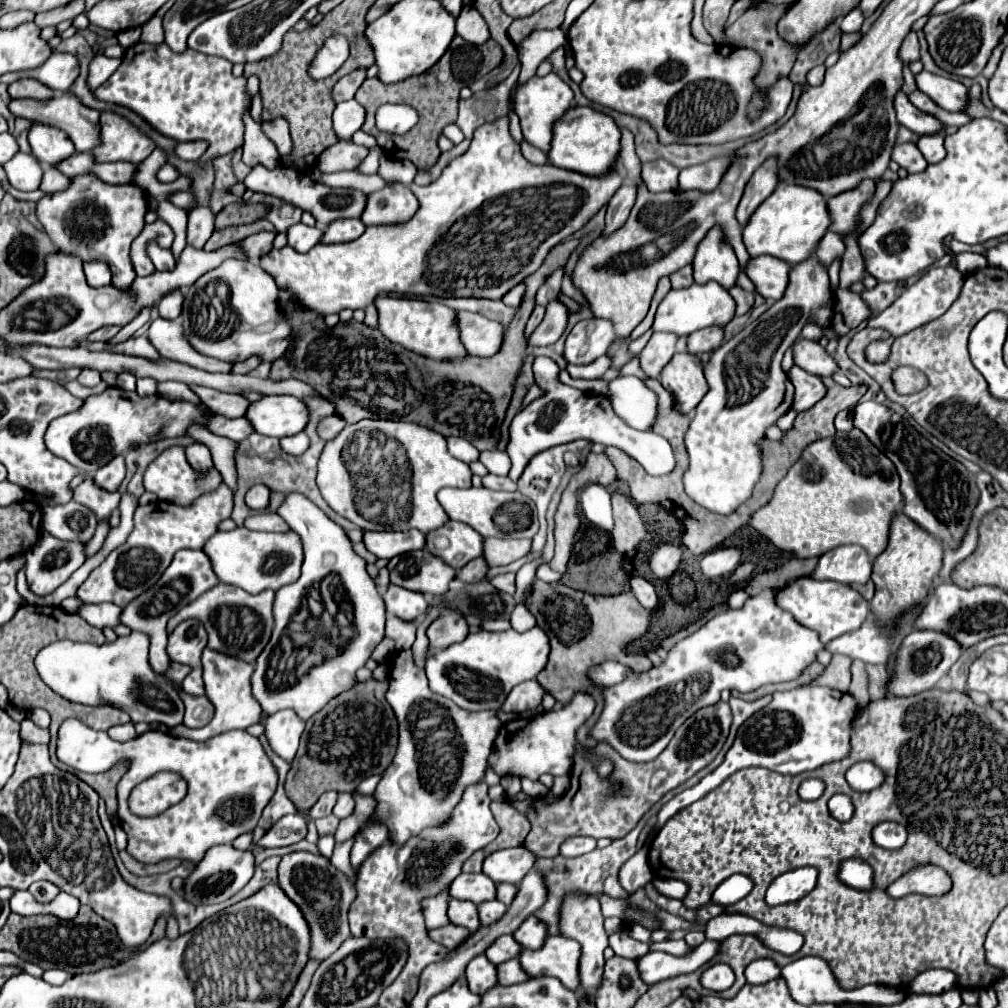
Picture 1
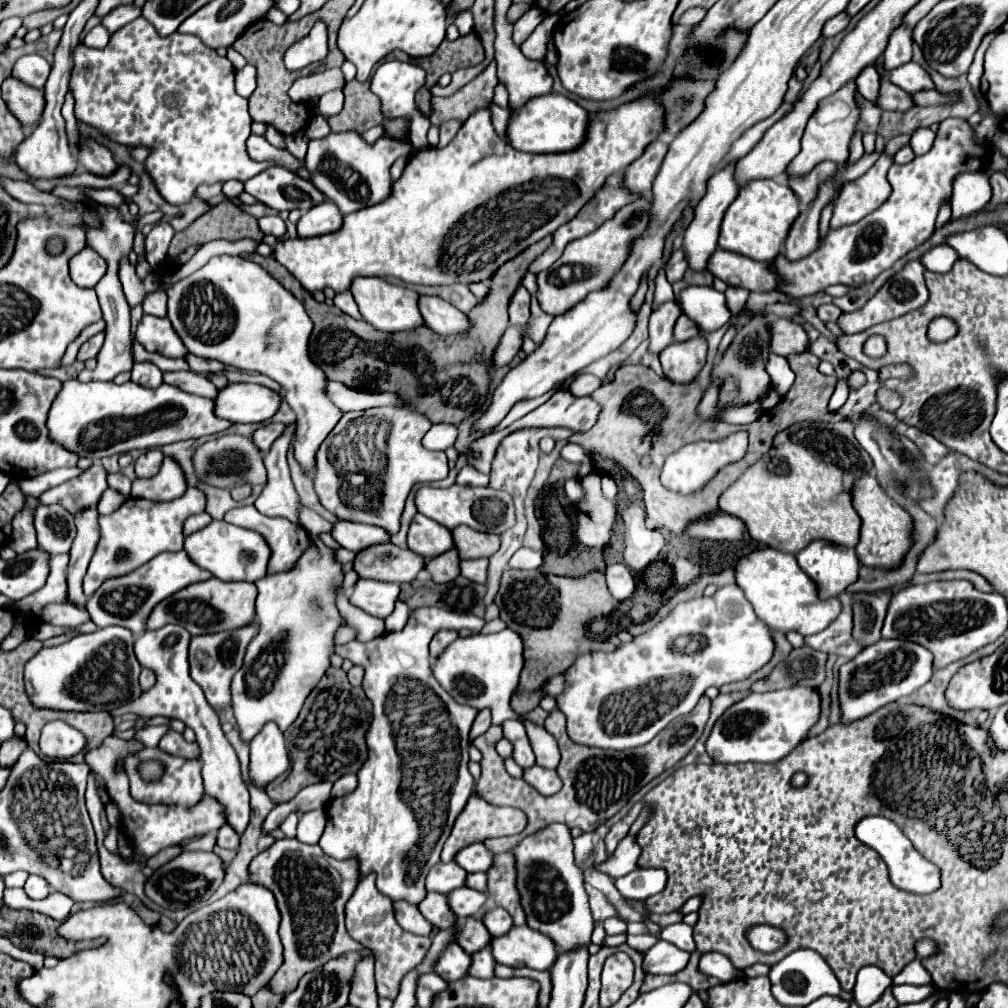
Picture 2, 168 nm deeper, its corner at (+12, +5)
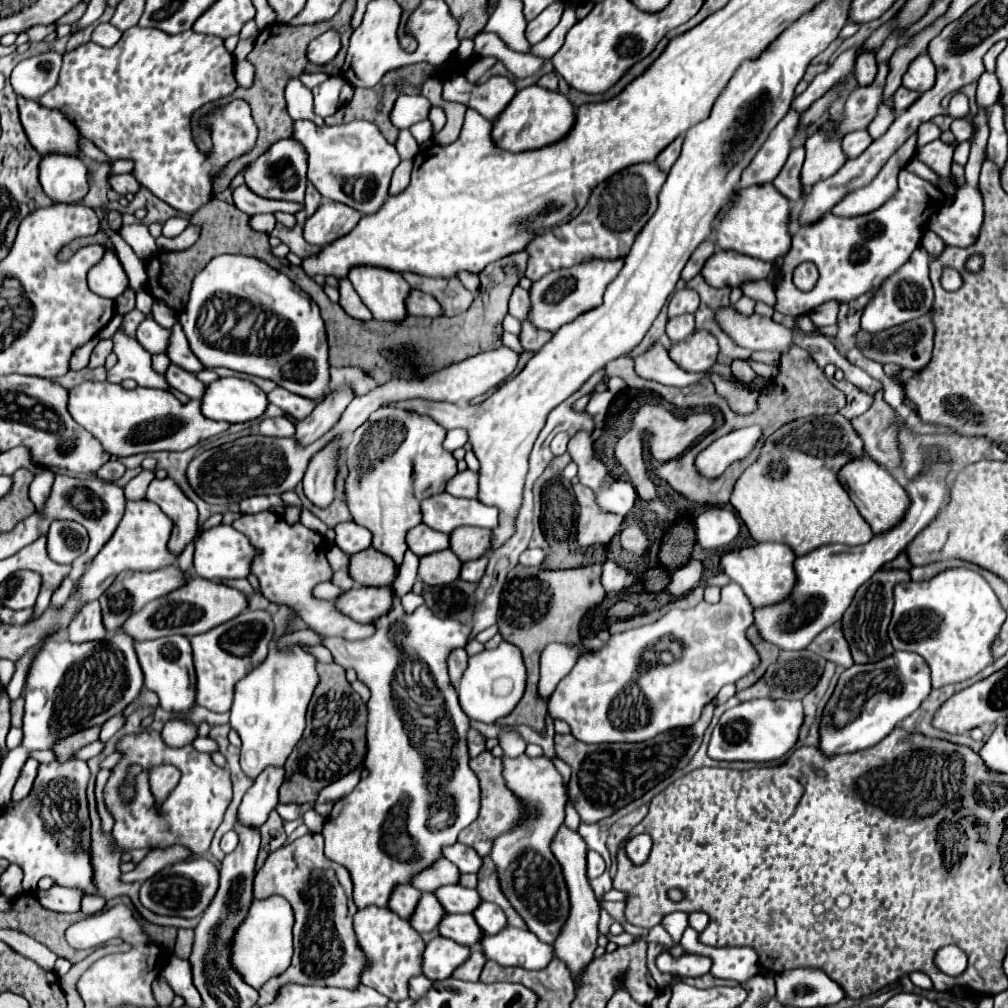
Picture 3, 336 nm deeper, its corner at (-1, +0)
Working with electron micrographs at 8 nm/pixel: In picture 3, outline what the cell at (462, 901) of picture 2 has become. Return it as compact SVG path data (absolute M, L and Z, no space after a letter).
M461 885L441 887L433 895L437 901L441 901L447 913L471 913L481 903L481 897L475 893L475 889L465 889Z

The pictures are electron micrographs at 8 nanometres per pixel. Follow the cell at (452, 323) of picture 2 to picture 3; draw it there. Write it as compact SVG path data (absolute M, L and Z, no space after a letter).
M411 289L409 301L405 301L405 309L409 309L409 315L429 315L429 317L441 315L441 305L431 295L417 289Z

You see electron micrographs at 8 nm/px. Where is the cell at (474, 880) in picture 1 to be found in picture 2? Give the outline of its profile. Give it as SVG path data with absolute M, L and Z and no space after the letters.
M448 862L448 864L436 864L432 870L430 870L430 874L428 874L428 878L426 878L426 888L430 890L430 892L440 892L440 894L448 894L448 892L452 892L452 888L462 888L462 886L466 886L464 884L464 880L466 880L466 876L468 876L468 872L464 872L464 868L460 868L456 862Z

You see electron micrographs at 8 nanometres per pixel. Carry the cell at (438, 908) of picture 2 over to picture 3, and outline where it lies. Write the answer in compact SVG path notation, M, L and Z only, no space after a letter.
M423 893L409 923L413 925L413 929L417 929L417 933L429 933L437 929L443 915L445 915L445 909L437 901L437 897L433 893Z

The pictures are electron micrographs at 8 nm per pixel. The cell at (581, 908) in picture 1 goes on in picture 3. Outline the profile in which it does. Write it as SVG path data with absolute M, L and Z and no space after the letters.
M521 753L519 757L503 755L503 777L507 781L505 785L509 785L509 791L515 793L515 797L525 807L525 815L511 831L497 837L489 857L495 863L497 877L507 901L521 915L527 929L541 941L553 943L569 915L569 895L561 865L549 849L553 835L561 827L561 821L565 821L567 795L561 783L561 775L551 759L543 755L529 757Z

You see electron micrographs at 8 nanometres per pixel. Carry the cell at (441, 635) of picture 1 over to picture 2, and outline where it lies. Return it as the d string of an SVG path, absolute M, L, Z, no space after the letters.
M440 630L440 632L436 632L436 636L430 642L430 656L436 658L456 638L458 638L458 632L456 630Z

